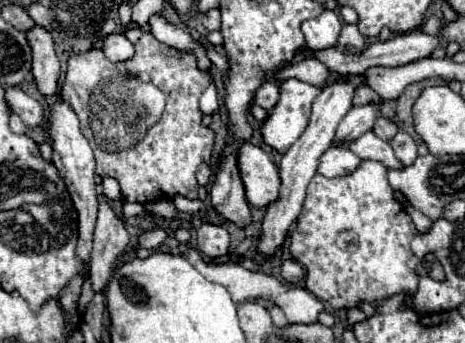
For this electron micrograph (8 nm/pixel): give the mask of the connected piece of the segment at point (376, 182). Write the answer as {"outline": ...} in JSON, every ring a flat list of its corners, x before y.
{"outline":[[363,161,359,169,343,177,315,175,307,187,307,199,297,227,291,233,291,255,307,269,307,289,335,311,361,303,379,305,397,295,415,295,417,265,429,263,429,277,445,281,445,271,433,253,417,257,409,243,419,235,403,205,395,199,387,181,387,167,379,161]]}

